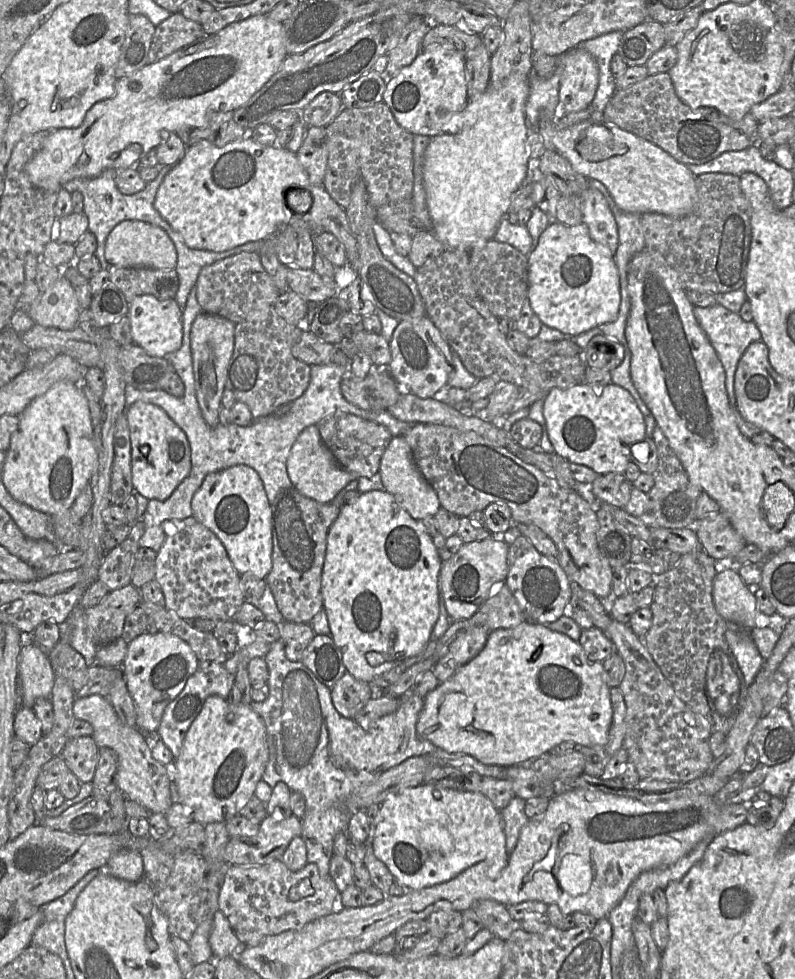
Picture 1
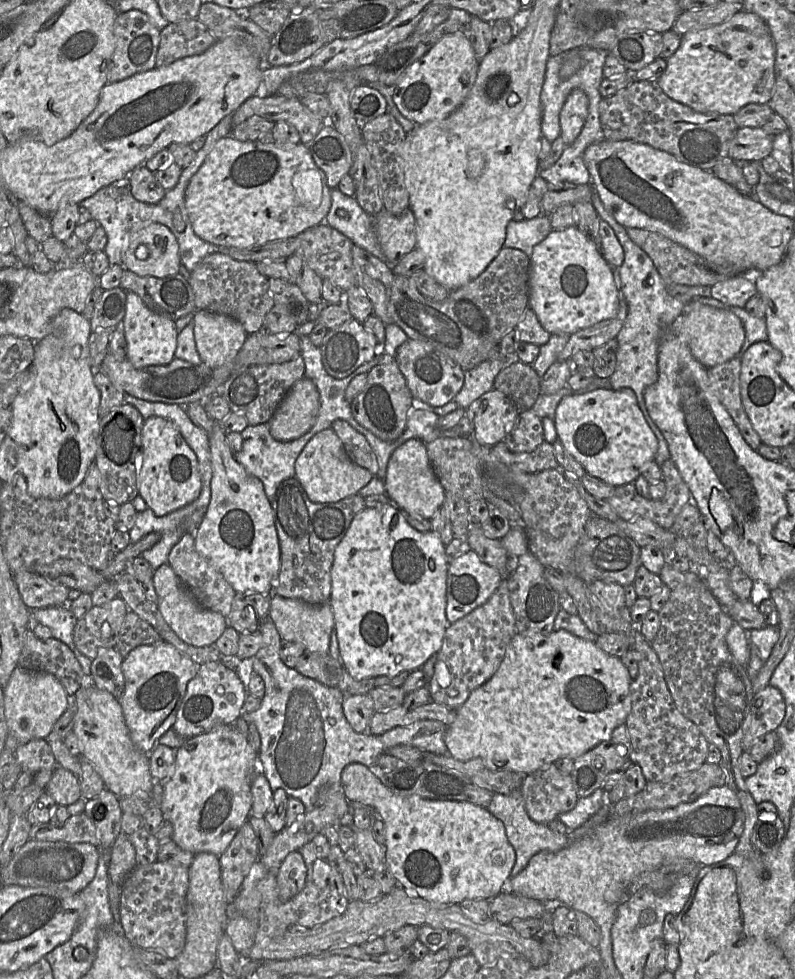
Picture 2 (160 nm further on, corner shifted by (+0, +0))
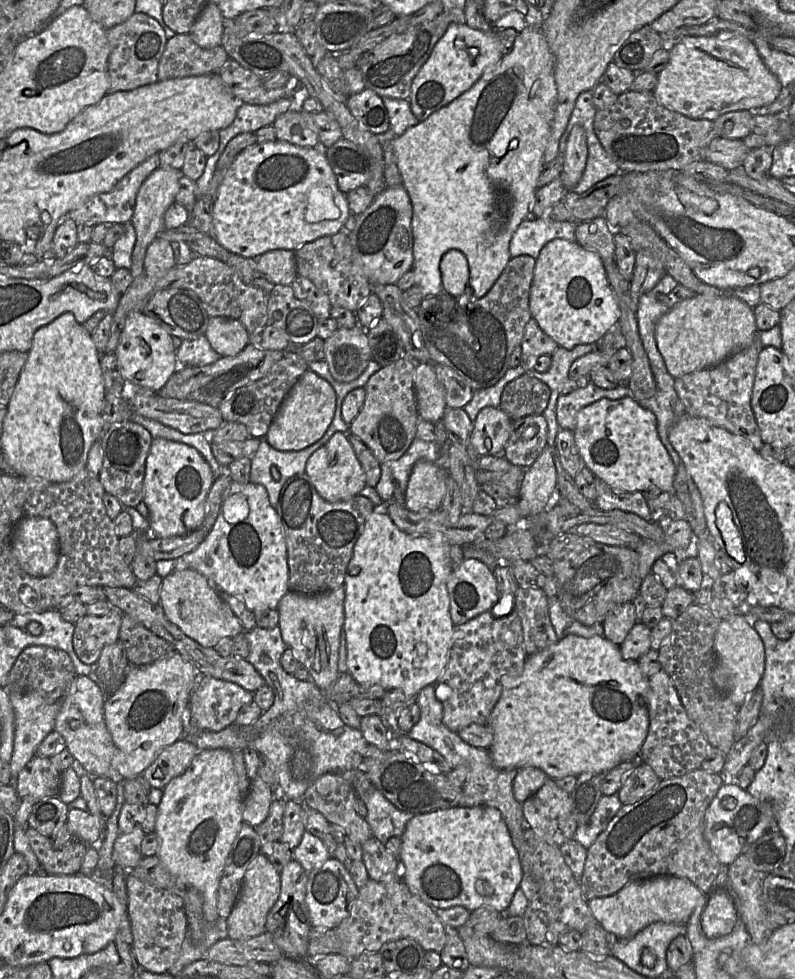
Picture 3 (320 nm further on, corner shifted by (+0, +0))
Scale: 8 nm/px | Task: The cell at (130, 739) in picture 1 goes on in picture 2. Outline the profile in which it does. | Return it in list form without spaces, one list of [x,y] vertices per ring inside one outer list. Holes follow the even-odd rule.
[[[94,684],[80,686],[75,695],[77,712],[72,731],[82,743],[80,756],[87,759],[101,776],[105,787],[119,798],[145,792],[152,797],[152,789],[159,780],[154,780],[149,768],[149,754],[136,748],[131,740],[122,707],[108,691]]]

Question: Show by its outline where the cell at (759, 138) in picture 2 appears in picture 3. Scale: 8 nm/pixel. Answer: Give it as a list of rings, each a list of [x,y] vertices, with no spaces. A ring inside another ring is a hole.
[[[717,137],[704,150],[703,160],[720,165],[729,171],[742,167],[750,151],[743,140]]]

